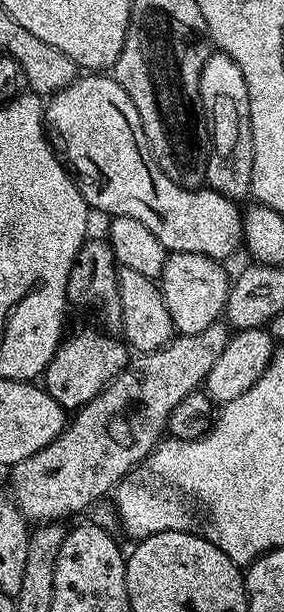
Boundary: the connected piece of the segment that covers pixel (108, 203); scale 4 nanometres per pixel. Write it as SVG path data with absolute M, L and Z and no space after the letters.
M79 76L71 85L53 94L45 102L44 121L52 130L57 148L91 210L98 212L99 209L110 217L127 217L136 219L136 223L144 223L144 227L148 227L148 231L152 231L152 235L156 235L156 239L160 239L160 243L164 243L170 253L195 253L225 262L226 257L243 248L243 210L237 209L234 206L237 204L231 198L220 195L212 188L185 189L172 183L172 179L160 171L144 135L136 103L128 99L128 91L124 91L124 87L120 87L113 76Z

